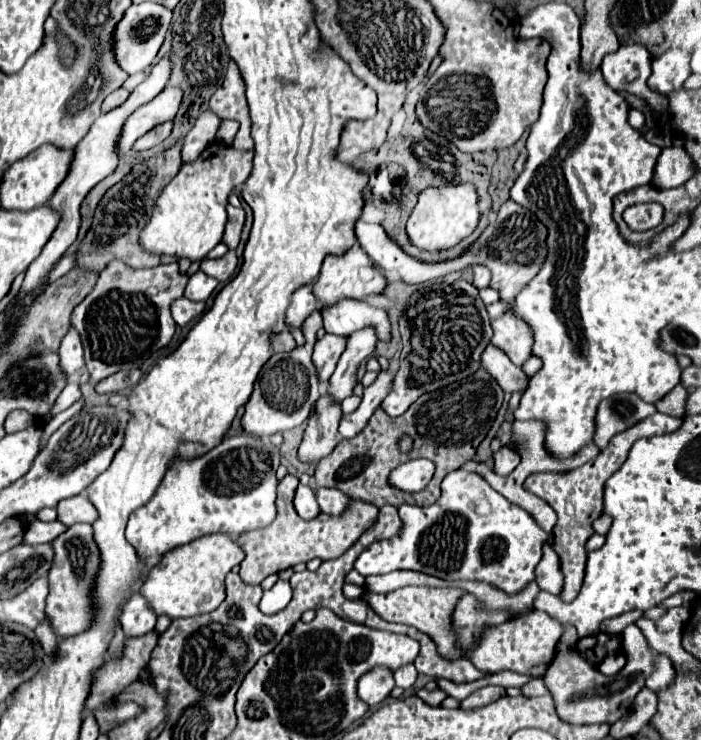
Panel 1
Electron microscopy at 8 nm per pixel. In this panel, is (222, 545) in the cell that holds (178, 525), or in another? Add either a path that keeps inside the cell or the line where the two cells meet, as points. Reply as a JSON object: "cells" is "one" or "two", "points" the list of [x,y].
{"cells":"two","points":[[170,552],[177,546],[184,546],[193,540],[197,540],[197,538],[202,538],[209,534],[221,533],[236,537]]}

